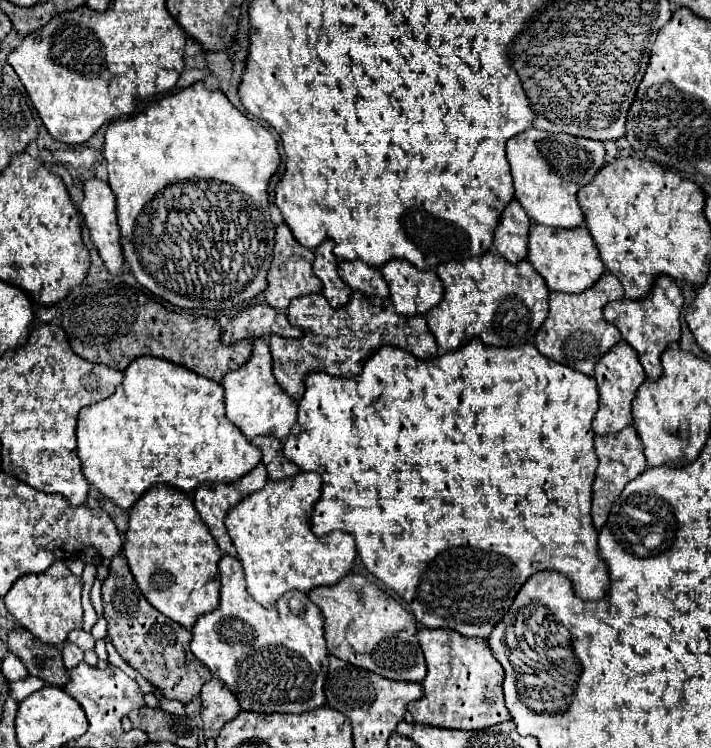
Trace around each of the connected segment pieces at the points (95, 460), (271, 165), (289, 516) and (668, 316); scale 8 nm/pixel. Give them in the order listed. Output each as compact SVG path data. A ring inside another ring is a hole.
M154 356L136 358L124 370L124 382L112 396L80 410L76 436L82 474L122 510L130 510L154 484L168 484L182 492L194 492L204 482L228 484L256 468L262 458L260 450L226 418L222 384Z
M196 82L194 86L188 86L176 94L164 96L162 100L154 102L146 112L138 116L130 116L124 120L118 120L108 126L106 130L106 144L104 144L104 158L108 164L108 178L110 188L118 202L118 224L120 224L120 244L124 248L124 258L136 276L136 280L156 294L158 298L170 302L178 308L208 308L208 310L228 310L238 308L250 300L254 300L260 292L268 286L268 268L274 258L274 224L268 214L268 184L270 178L278 172L280 166L280 154L278 144L268 128L264 128L258 120L248 120L238 108L234 108L228 98L214 90L210 92L202 82ZM172 242L178 246L178 250L172 250Z
M300 472L298 476L288 480L276 480L276 482L268 480L262 490L244 498L226 516L228 534L238 550L238 560L242 562L246 572L248 592L264 608L274 608L278 598L288 590L310 592L312 588L318 588L318 586L332 586L340 582L354 566L356 544L352 534L332 532L320 538L310 530L310 516L312 516L316 500L320 498L320 492L322 492L322 476L316 472Z
M660 276L660 278L656 278L656 284L646 298L642 298L642 300L622 298L604 308L604 318L610 324L614 324L622 332L622 338L638 352L638 358L646 370L648 380L658 380L662 376L660 356L672 342L680 340L682 304L684 304L684 296L682 296L680 288L676 286L676 282L668 276Z

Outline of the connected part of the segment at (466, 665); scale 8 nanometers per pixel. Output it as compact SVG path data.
M422 628L418 640L426 658L428 674L422 680L424 696L408 706L414 722L450 730L484 730L510 720L502 698L502 664L492 656L488 640L466 638L454 630Z

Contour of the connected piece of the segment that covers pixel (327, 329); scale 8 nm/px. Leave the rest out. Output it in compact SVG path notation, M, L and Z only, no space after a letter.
M354 292L350 296L350 302L342 308L332 308L322 294L308 294L308 296L300 296L296 300L292 300L292 304L288 306L288 320L290 324L298 326L304 330L304 336L298 340L286 340L282 336L272 336L270 338L270 350L272 350L272 358L274 358L274 376L280 384L280 388L292 398L292 400L300 400L304 394L304 380L310 372L326 372L330 376L340 376L340 378L352 378L358 376L364 362L380 348L380 346L396 346L402 348L406 352L410 352L412 356L416 356L418 360L432 360L438 356L438 344L424 320L424 316L416 316L416 318L406 318L396 314L396 310L392 308L390 300L380 300L380 298L372 298L372 296L364 296L362 292Z

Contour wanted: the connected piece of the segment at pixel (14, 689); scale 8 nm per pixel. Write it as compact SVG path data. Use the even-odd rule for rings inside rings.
M28 676L28 678L20 680L20 682L10 684L10 698L14 698L14 700L22 702L22 700L24 700L24 698L28 698L32 692L36 692L36 690L40 690L40 688L44 688L44 686L46 686L46 684L44 684L44 682L40 682L38 678Z

